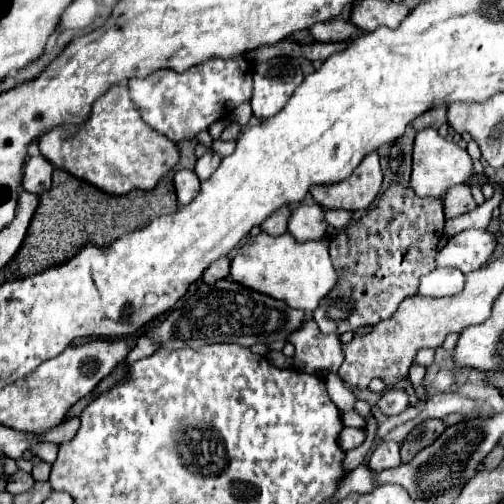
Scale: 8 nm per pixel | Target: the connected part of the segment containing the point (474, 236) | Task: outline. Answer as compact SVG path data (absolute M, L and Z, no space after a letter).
M467 229L453 235L445 247L437 253L437 267L455 267L461 273L483 267L497 247L493 233L485 229Z

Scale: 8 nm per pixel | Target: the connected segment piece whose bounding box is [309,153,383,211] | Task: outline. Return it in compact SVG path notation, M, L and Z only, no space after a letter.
M369 153L351 177L339 181L335 185L319 185L311 187L313 199L325 209L345 209L345 211L361 211L367 209L381 189L381 167L379 155Z

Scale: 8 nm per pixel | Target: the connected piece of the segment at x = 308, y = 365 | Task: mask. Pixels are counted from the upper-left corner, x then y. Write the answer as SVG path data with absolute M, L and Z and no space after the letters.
M313 319L303 321L299 331L291 333L289 343L295 347L295 369L307 371L313 375L325 375L337 371L343 363L341 341L335 335L323 335L315 327Z

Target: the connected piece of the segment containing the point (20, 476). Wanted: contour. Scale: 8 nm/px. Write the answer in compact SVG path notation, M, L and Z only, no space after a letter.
M17 471L13 477L7 479L7 491L13 493L13 495L25 493L25 491L29 491L29 489L33 487L33 483L35 483L35 481L33 481L33 477L31 477L29 473Z

